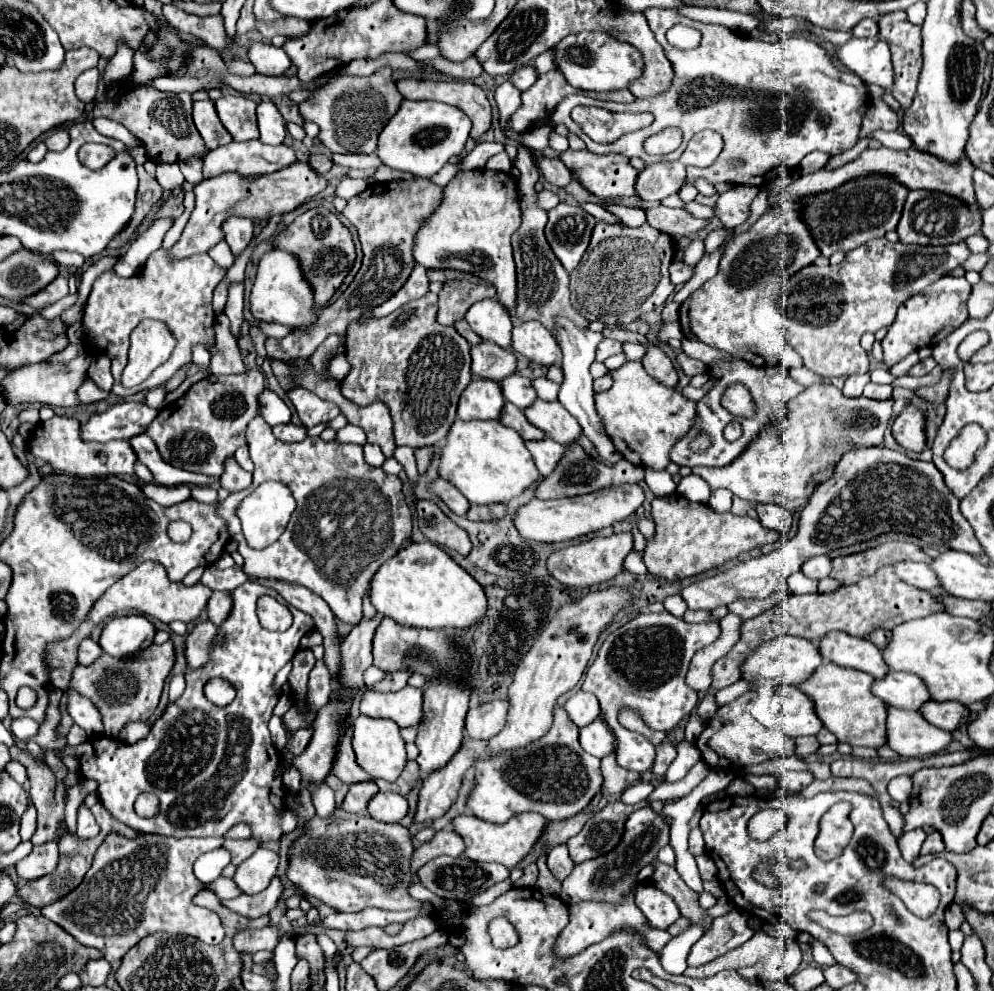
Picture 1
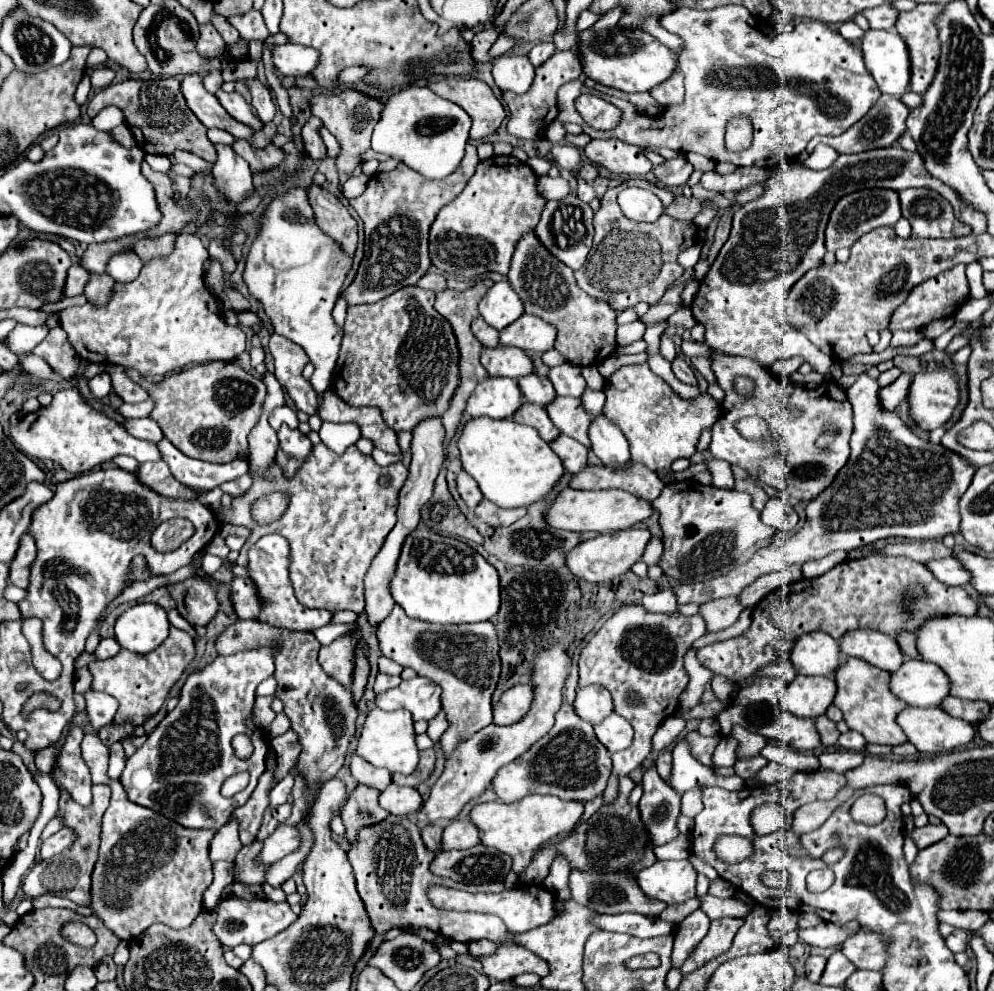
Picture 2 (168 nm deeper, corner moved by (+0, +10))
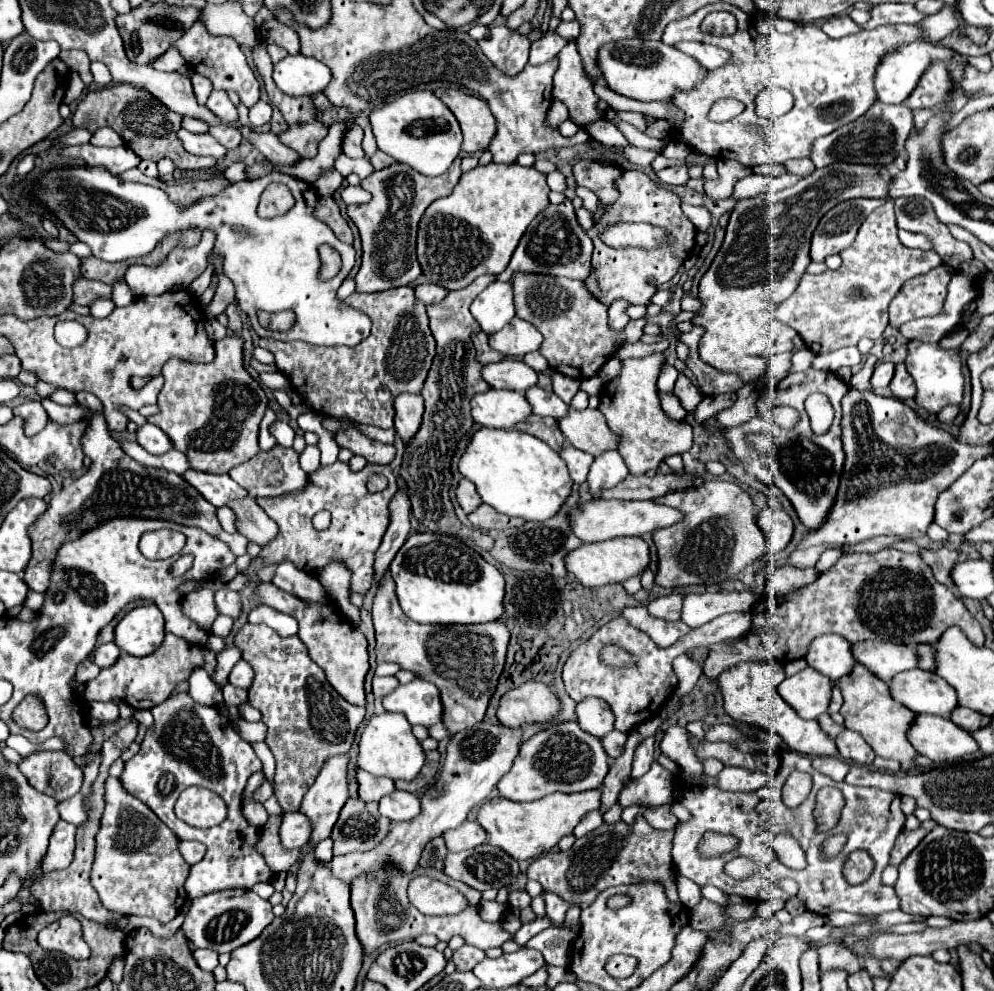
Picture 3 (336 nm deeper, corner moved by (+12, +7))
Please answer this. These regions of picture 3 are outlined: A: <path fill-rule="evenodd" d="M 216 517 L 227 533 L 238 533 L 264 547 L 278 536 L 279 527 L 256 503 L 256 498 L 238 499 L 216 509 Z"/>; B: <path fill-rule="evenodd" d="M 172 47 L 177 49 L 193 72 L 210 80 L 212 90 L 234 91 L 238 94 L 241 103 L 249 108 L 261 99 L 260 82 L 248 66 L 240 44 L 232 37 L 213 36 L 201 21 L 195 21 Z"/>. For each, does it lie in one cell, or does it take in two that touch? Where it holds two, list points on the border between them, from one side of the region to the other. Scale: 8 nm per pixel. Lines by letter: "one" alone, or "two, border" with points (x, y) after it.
A: two, border (226, 505), (234, 512), (236, 518), (235, 525), (239, 531)
B: one

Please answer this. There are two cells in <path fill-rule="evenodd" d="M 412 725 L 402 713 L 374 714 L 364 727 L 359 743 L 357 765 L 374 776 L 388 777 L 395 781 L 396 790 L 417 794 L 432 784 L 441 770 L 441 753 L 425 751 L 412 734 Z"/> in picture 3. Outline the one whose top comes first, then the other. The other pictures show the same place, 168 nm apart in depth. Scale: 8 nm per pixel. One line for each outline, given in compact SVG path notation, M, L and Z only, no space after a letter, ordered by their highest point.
M402 713L374 714L364 727L359 743L357 765L374 776L397 780L416 780L426 762L425 749L412 734L412 725Z
M428 750L425 751L425 754L426 762L416 776L416 780L397 780L395 782L396 790L409 791L409 793L417 794L432 784L435 776L437 776L439 770L441 770L441 753L437 750Z

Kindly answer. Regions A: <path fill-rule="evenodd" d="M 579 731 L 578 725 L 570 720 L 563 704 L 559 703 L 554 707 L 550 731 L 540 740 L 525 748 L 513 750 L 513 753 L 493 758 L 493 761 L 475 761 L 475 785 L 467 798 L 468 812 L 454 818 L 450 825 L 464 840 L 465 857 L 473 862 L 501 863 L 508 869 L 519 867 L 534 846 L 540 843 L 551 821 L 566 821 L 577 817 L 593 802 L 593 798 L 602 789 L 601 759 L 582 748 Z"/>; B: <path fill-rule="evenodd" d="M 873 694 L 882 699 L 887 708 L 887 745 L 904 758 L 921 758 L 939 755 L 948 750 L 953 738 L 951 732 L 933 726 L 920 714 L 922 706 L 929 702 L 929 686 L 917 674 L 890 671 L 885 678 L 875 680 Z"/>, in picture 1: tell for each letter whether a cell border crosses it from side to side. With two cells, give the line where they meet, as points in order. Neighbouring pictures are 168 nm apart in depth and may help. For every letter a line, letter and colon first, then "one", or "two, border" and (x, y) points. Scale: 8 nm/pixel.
A: two, border (468, 812), (481, 819), (501, 823), (515, 813), (536, 811), (543, 814), (550, 821)
B: two, border (889, 707), (893, 705), (902, 709), (918, 711)

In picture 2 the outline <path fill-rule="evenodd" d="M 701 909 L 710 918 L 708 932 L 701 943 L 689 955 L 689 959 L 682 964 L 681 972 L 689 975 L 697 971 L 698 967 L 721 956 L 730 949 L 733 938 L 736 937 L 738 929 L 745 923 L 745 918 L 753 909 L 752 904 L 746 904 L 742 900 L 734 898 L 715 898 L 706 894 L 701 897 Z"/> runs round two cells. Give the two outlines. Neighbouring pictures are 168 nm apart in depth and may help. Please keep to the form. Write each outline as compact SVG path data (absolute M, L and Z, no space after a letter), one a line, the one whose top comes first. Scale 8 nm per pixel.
M706 894L701 897L701 909L707 914L710 921L718 920L722 917L739 917L745 919L753 909L752 904L746 904L742 900L734 898L715 898L715 896Z
M722 917L718 920L712 920L706 936L690 953L685 964L682 964L682 974L689 975L690 972L697 971L698 967L706 964L709 960L727 952L730 945L733 944L733 938L736 937L738 929L744 923L745 919L739 917Z

